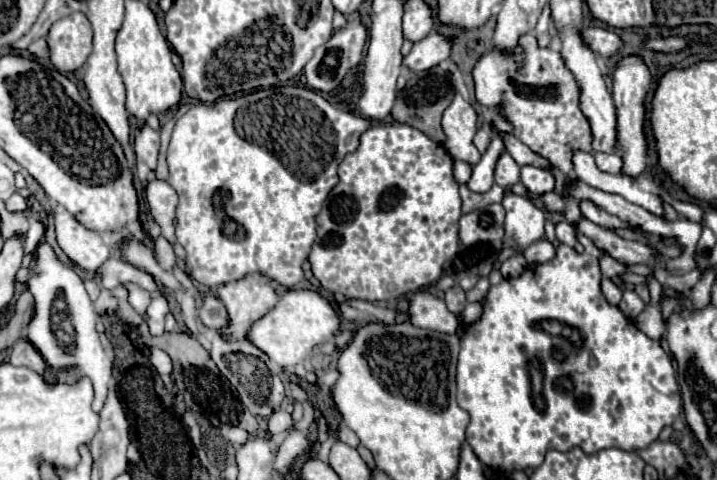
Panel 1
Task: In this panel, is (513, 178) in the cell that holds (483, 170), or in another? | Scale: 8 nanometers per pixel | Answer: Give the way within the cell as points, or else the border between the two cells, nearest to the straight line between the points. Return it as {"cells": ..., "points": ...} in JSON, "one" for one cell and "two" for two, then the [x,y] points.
{"cells":"two","points":[[494,183],[494,171],[495,166],[497,165],[498,157],[505,151]]}

